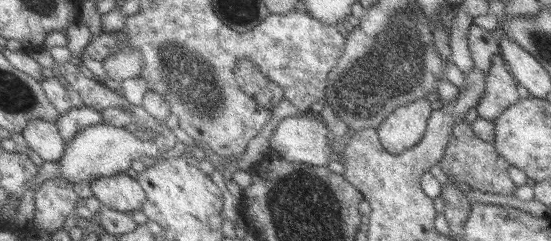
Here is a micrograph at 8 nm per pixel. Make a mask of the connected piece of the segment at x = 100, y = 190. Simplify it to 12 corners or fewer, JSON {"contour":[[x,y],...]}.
{"contour":[[127,173],[94,177],[92,197],[122,214],[138,210],[144,192]]}

